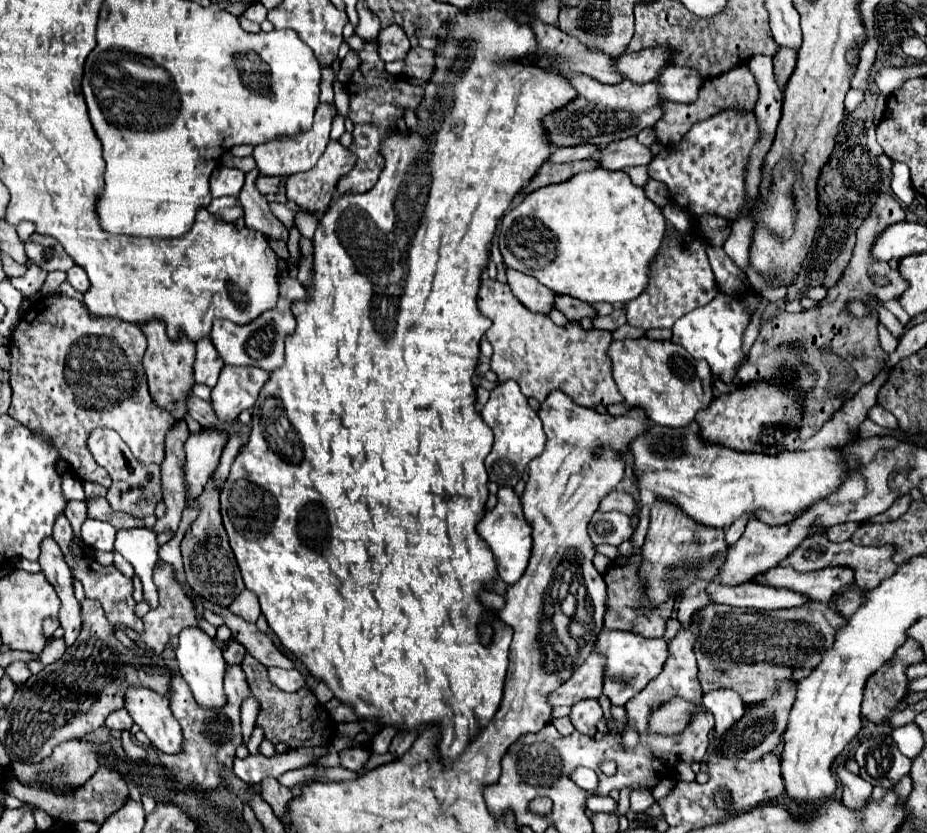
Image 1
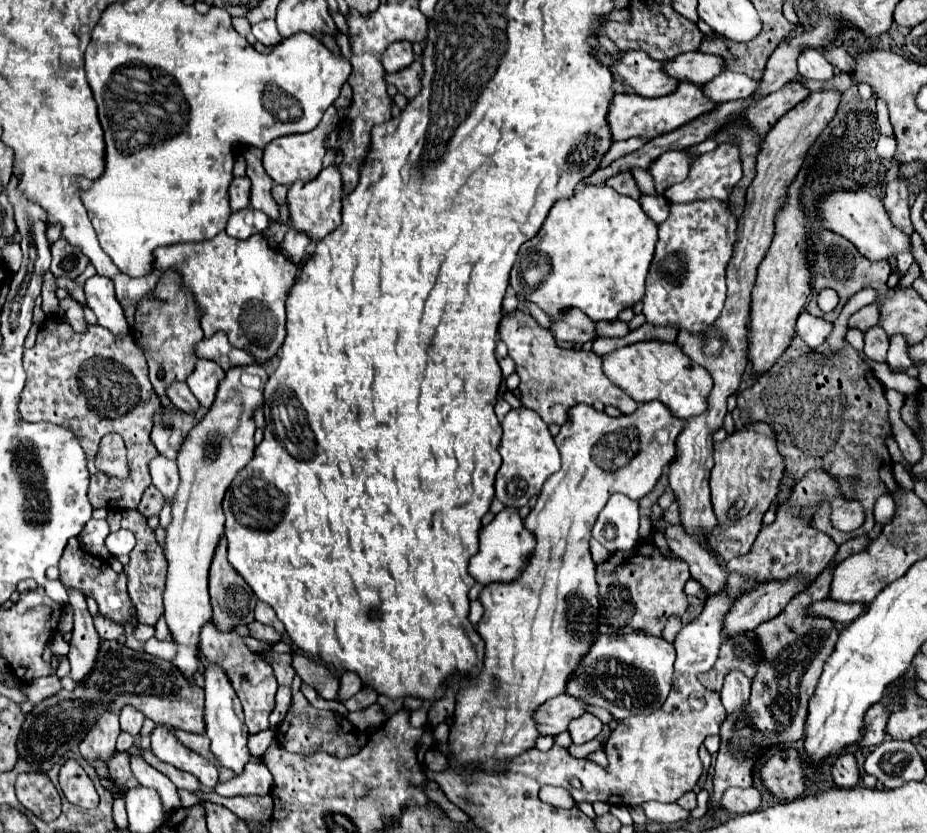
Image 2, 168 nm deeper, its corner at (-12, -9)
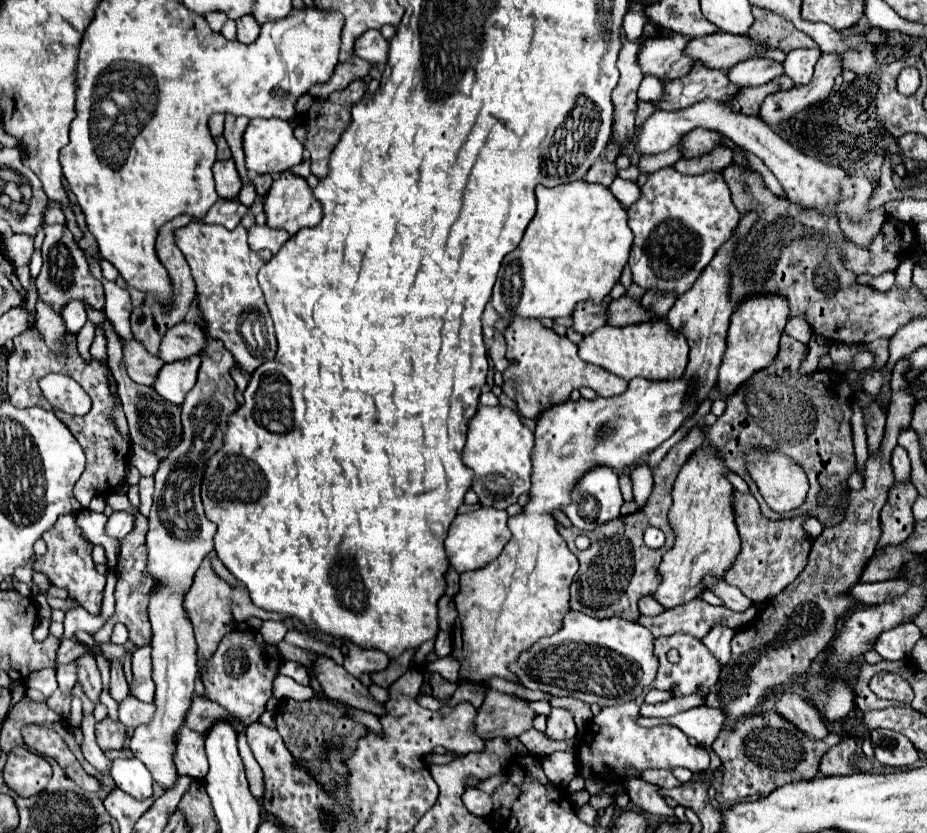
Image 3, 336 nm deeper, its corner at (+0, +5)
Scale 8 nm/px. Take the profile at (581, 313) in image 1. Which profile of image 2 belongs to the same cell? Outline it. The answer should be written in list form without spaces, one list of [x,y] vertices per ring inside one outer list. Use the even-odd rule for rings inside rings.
[[[609,320],[609,322],[595,322],[597,336],[625,336],[629,332],[627,324],[621,320]]]

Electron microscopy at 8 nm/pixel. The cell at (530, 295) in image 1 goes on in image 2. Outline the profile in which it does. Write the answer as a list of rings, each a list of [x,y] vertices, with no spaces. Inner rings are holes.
[[[569,310],[569,314],[561,314],[557,322],[551,322],[551,334],[557,342],[583,344],[595,340],[595,324],[581,310]]]

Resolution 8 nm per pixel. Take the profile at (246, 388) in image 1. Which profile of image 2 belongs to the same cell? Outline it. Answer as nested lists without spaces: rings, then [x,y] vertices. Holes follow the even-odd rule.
[[[237,366],[233,370],[227,370],[223,382],[219,384],[213,406],[187,434],[185,444],[177,456],[181,484],[173,500],[173,520],[167,526],[165,536],[165,558],[169,566],[163,604],[169,632],[179,644],[179,652],[173,664],[189,680],[193,680],[193,672],[197,670],[195,648],[199,644],[201,626],[211,618],[207,572],[213,560],[215,546],[225,528],[221,502],[237,472],[253,458],[253,414],[265,400],[263,394],[267,378],[267,372],[259,366]]]

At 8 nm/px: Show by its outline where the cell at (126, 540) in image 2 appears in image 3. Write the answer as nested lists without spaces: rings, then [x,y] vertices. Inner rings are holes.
[[[113,512],[113,516],[107,522],[107,534],[117,536],[121,540],[133,530],[133,524],[135,524],[135,520],[129,512]]]

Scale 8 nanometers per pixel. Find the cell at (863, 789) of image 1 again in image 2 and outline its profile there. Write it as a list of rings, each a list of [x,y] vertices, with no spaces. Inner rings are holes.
[[[841,754],[833,760],[833,768],[831,768],[833,780],[839,788],[855,788],[861,780],[861,770],[857,766],[857,760],[853,754]]]

